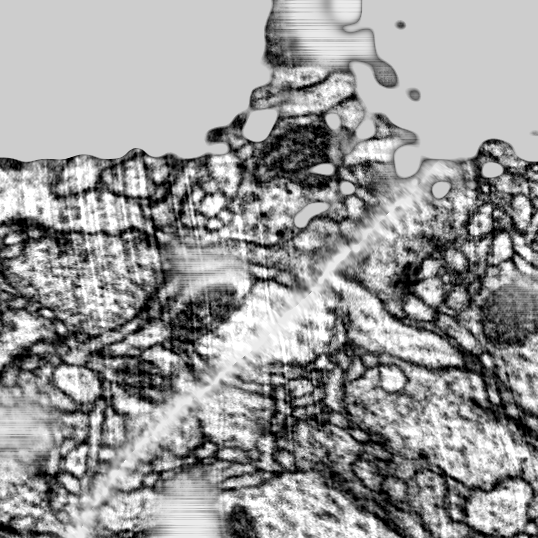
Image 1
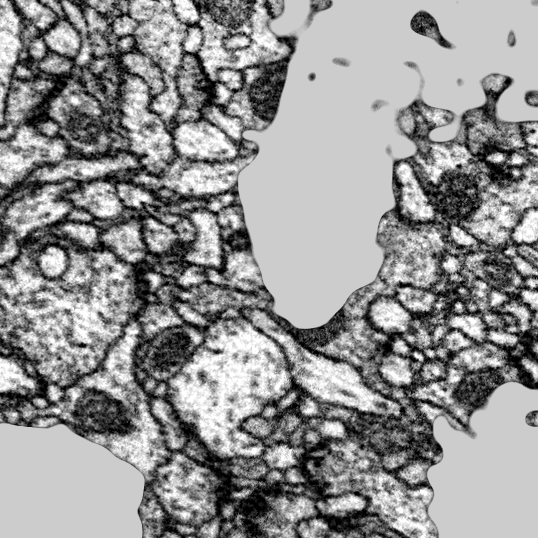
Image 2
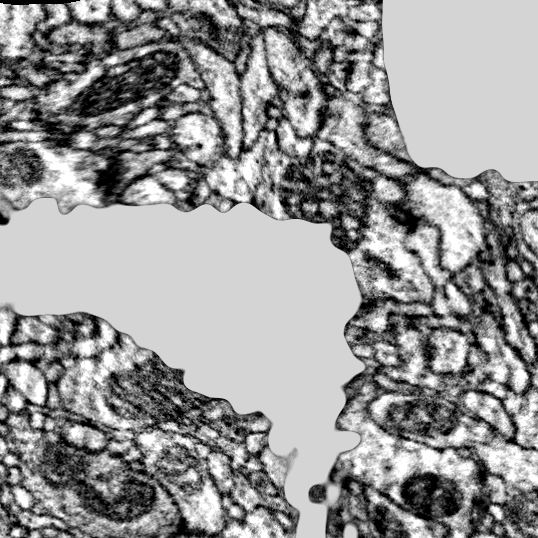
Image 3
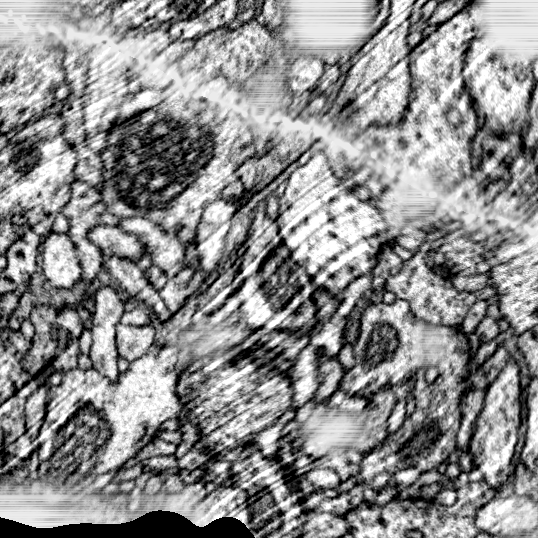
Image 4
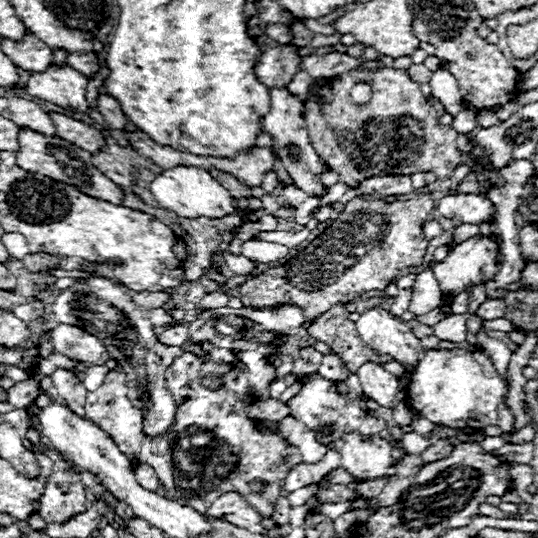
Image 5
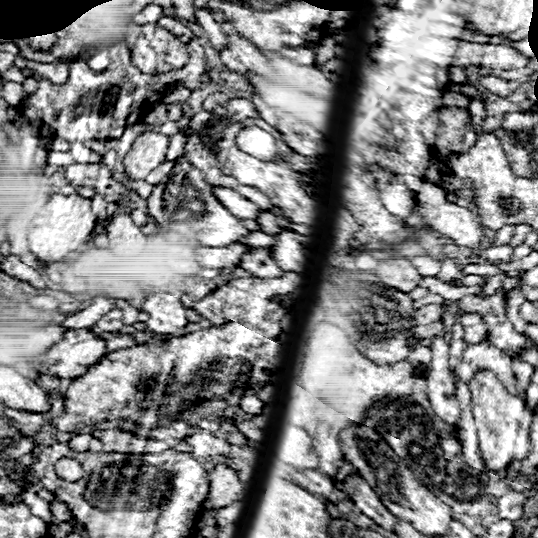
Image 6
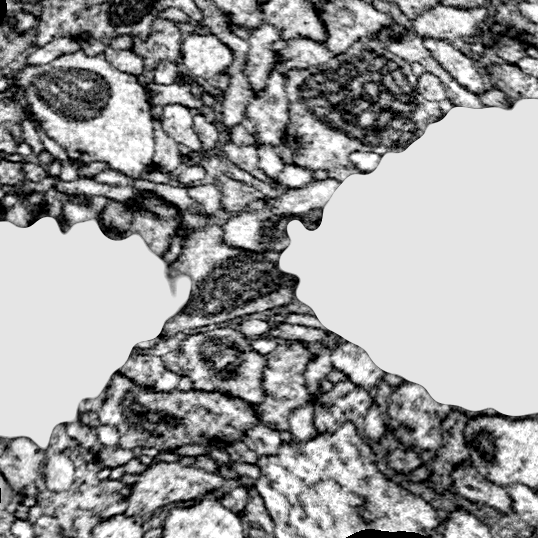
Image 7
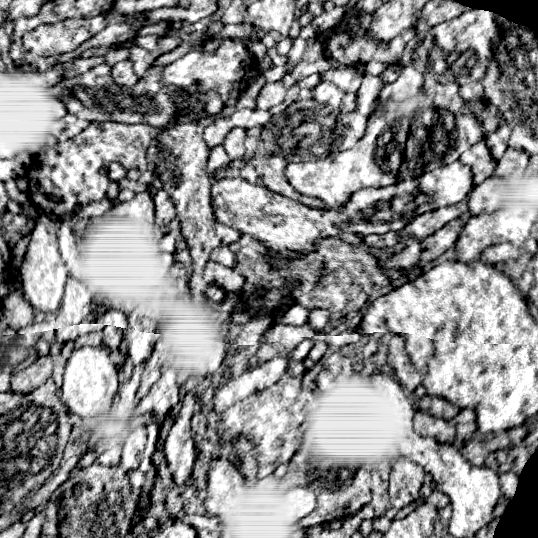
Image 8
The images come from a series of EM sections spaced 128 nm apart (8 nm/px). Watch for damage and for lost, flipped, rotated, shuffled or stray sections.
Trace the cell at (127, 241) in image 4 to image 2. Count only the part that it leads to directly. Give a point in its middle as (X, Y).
(209, 250)

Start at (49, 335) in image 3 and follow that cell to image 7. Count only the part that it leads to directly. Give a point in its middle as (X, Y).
(155, 222)

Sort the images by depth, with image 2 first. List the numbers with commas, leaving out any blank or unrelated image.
2, 1, 4, 7, 3, 5, 6, 8

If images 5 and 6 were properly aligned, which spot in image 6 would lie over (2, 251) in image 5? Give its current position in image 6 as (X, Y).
(456, 389)

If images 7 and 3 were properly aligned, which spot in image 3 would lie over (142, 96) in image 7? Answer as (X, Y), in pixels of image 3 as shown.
(98, 171)

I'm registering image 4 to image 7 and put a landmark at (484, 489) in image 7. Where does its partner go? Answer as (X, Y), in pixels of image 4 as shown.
(532, 141)

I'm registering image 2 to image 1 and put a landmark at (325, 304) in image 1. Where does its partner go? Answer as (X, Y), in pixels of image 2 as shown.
(289, 365)

